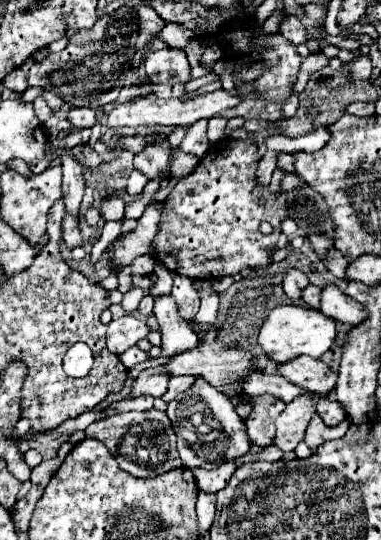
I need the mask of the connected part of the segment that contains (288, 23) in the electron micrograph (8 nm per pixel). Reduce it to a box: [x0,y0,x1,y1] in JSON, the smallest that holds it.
[280,17,306,45]

